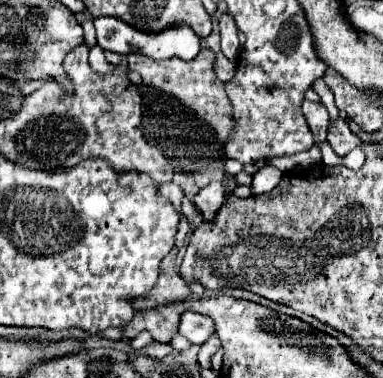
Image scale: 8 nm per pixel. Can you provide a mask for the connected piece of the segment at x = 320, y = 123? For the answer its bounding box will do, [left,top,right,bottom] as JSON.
[303,100,329,142]

